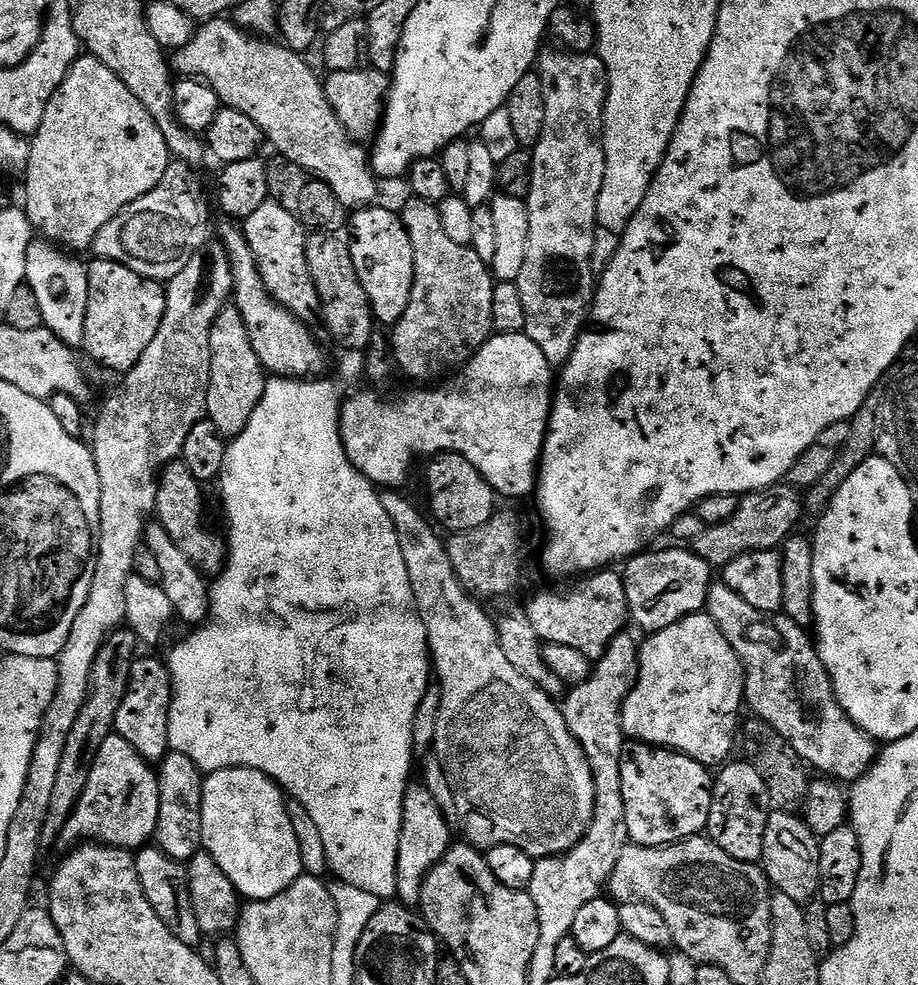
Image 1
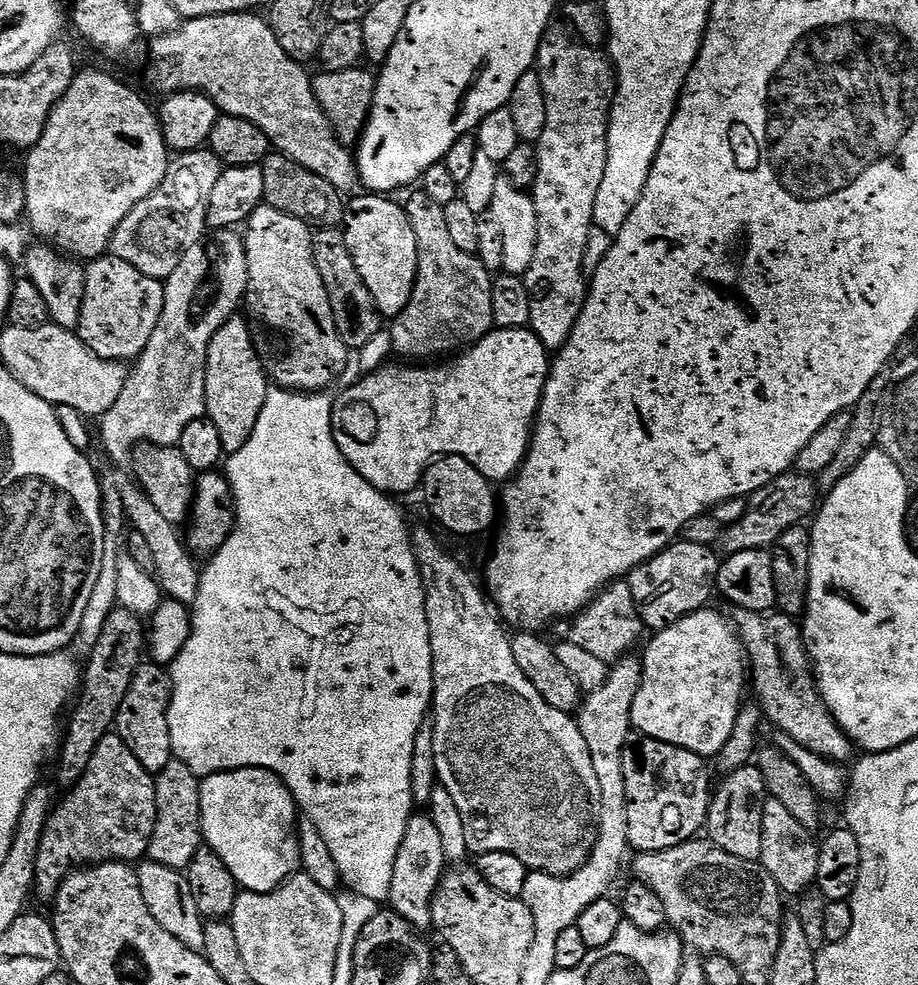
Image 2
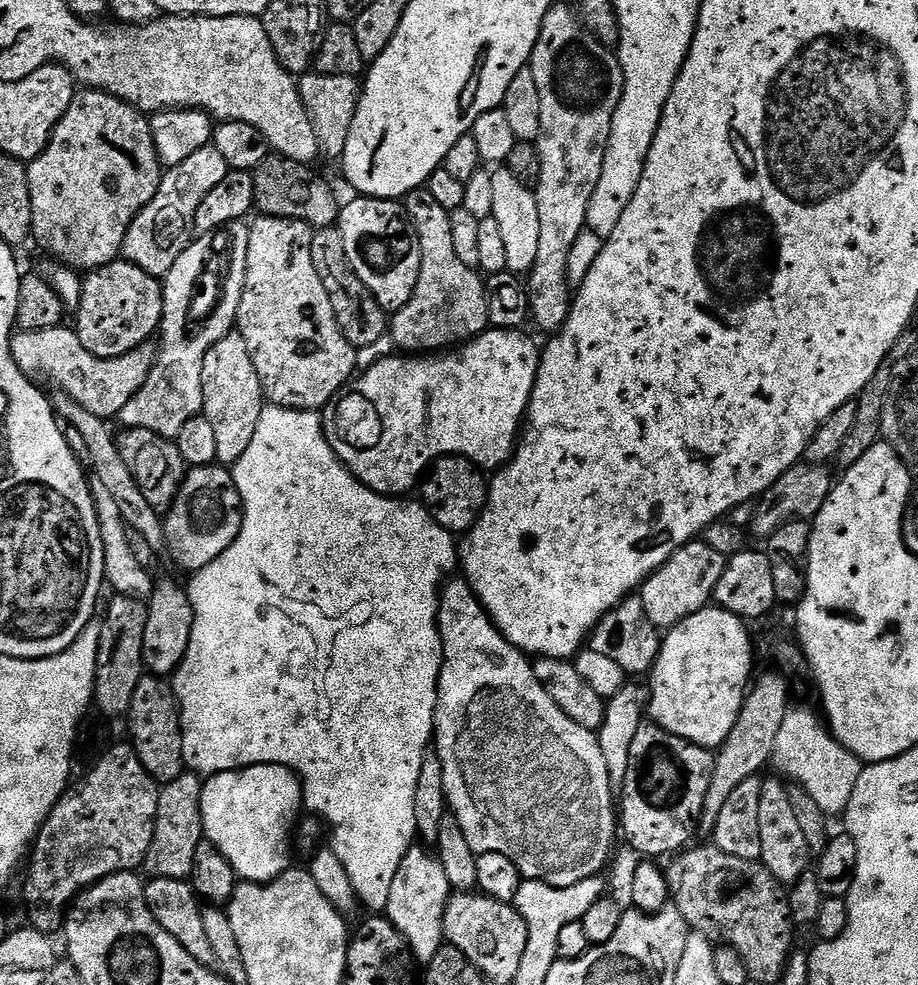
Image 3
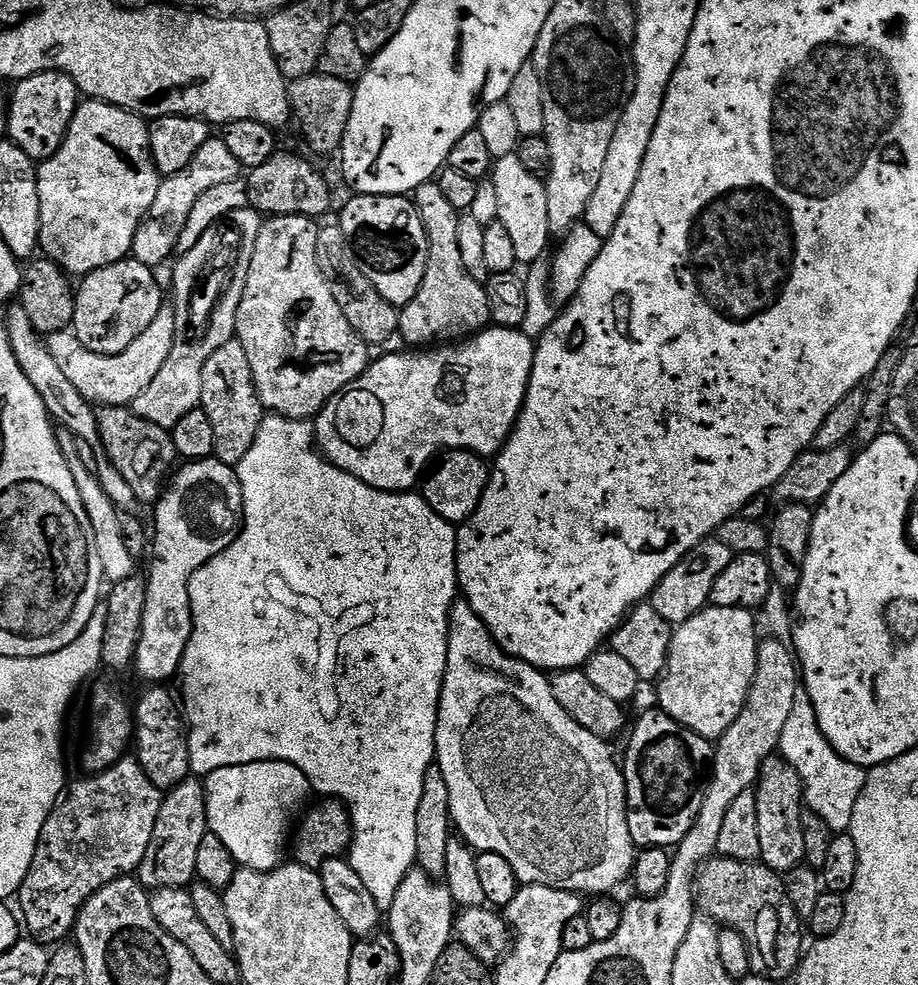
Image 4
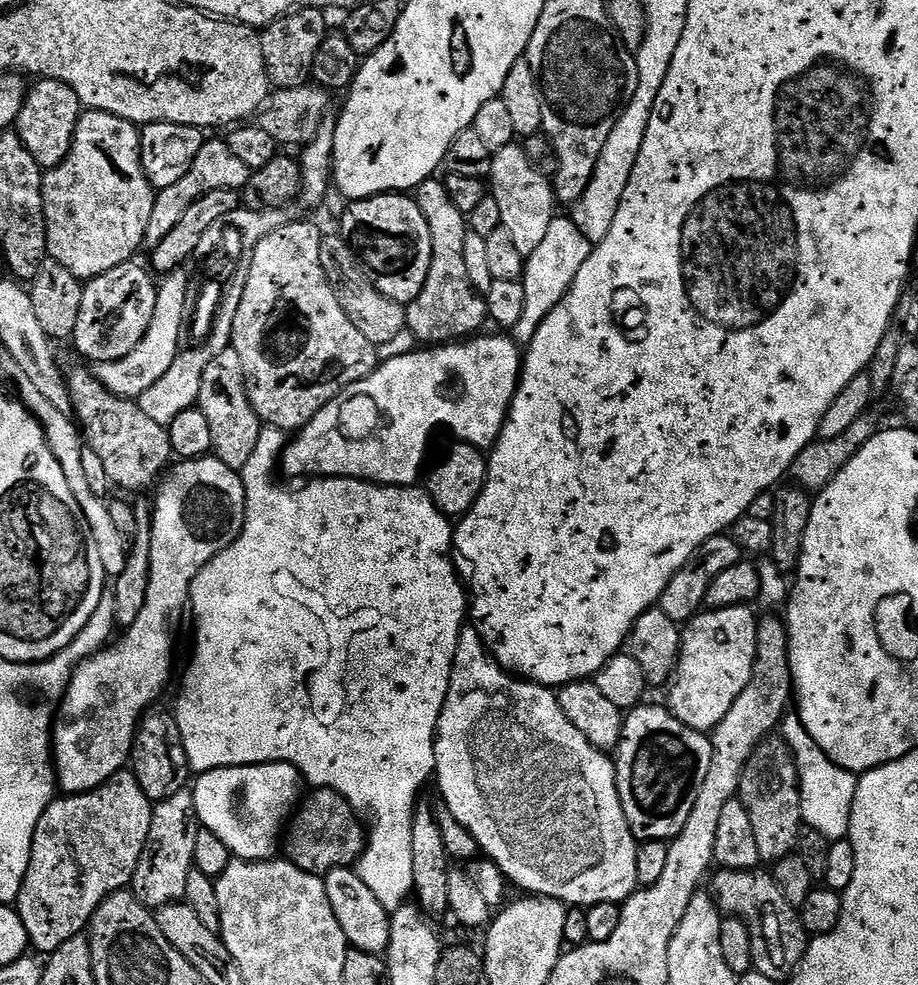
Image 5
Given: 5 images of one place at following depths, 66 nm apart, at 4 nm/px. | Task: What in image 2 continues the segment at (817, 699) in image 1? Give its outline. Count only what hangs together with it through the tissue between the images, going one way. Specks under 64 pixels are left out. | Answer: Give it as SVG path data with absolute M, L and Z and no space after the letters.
M738 608L734 612L734 627L744 645L744 655L750 665L750 684L756 687L763 715L767 719L769 716L783 735L791 736L803 748L809 748L834 764L847 765L847 760L853 759L854 745L838 727L820 696L801 625L783 614L747 612L745 608Z

